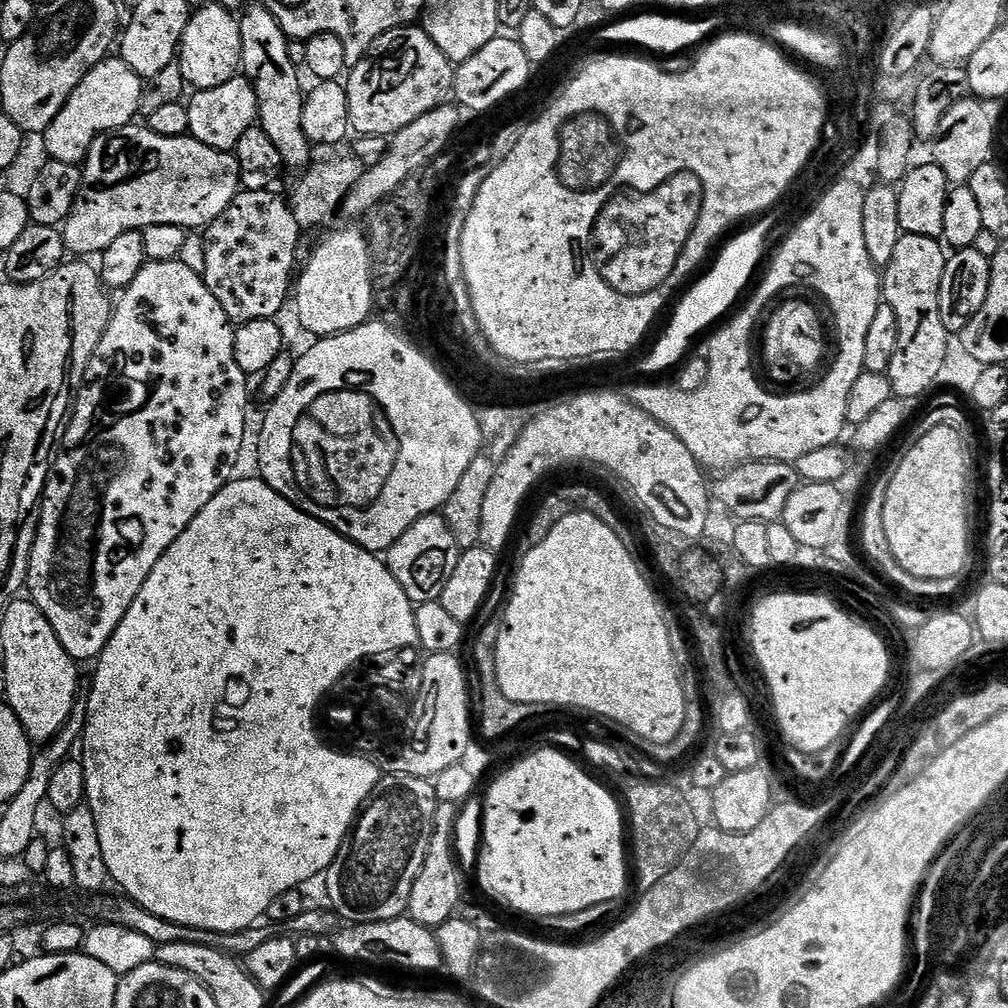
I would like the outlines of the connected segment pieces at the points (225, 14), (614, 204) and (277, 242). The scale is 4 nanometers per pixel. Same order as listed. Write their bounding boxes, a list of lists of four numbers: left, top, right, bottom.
[[178,2,242,90],[590,172,704,296],[202,191,300,325]]

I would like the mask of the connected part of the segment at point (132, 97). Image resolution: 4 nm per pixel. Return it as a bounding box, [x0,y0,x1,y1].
[43,58,145,165]

